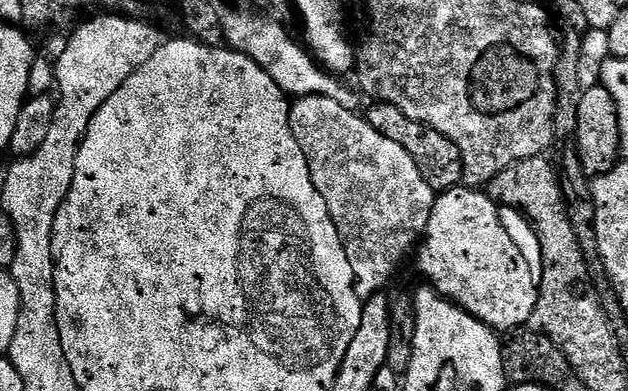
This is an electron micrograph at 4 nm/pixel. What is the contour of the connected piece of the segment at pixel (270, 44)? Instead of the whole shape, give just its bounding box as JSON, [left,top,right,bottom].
[223,16,338,98]

